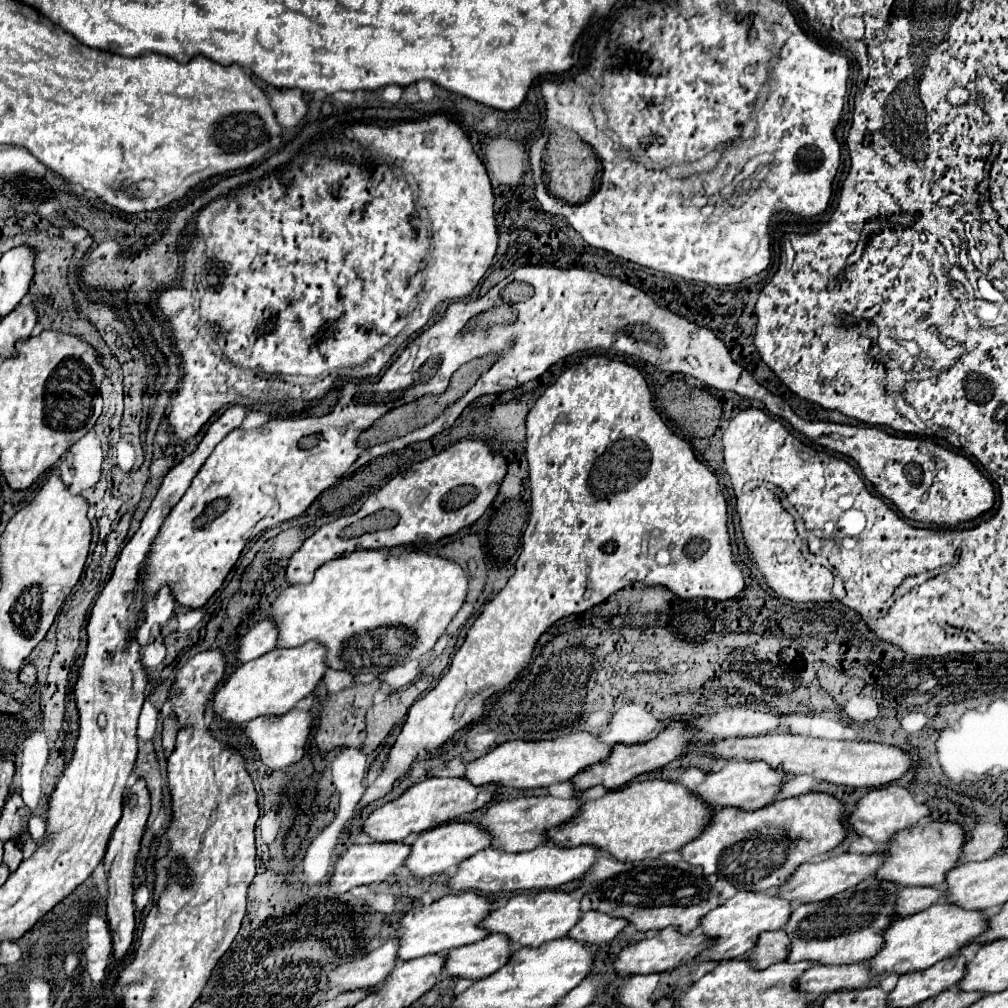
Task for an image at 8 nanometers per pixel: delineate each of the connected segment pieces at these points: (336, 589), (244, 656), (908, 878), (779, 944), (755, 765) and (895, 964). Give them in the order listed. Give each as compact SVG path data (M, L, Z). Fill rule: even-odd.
M356 550L352 554L346 554L346 556L340 556L336 560L330 560L328 564L322 564L316 574L314 574L314 580L310 584L298 584L298 586L288 586L282 590L282 594L274 600L272 604L272 620L278 624L280 628L280 636L278 636L278 646L280 648L292 648L292 646L300 646L300 644L306 644L308 640L318 640L322 642L326 648L328 648L328 666L330 668L336 668L336 670L348 670L352 674L380 674L392 666L398 666L398 664L406 664L410 660L416 660L420 656L424 656L426 652L430 652L436 644L436 640L446 632L448 624L452 622L452 618L458 614L458 610L462 608L464 600L466 600L466 594L468 594L468 572L456 564L454 560L448 560L446 556L440 556L432 550L404 550L400 556L392 556L384 550Z
M268 618L252 626L248 634L242 636L236 656L240 662L250 662L274 648L276 648L276 624L272 624L272 620Z
M922 822L896 834L886 846L888 858L878 870L880 880L892 880L902 886L940 886L946 880L946 872L960 866L962 848L966 844L966 830L958 822Z
M784 930L762 932L754 952L750 954L750 962L754 964L754 968L768 968L768 964L784 962L788 958L788 948L790 940Z
M730 760L722 770L710 774L700 786L694 788L694 792L704 798L710 806L738 806L742 810L760 810L768 804L772 804L784 786L784 780L788 780L788 772L780 772L780 768L768 768L762 760L746 762L746 760Z
M952 902L934 904L918 914L896 918L894 924L890 924L884 934L886 938L884 948L868 964L872 966L874 974L880 974L882 970L906 974L912 970L930 968L932 964L958 954L966 944L976 940L976 936L980 936L980 932L988 928L986 922L988 916L980 910L964 910Z

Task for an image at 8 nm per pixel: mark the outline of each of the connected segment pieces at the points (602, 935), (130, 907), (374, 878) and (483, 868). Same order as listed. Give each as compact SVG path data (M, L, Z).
M590 910L582 914L580 922L568 932L568 936L580 942L588 942L592 946L600 946L602 942L610 942L626 926L628 926L628 920L620 920L616 916Z
M138 778L132 786L128 796L124 798L122 818L118 820L112 836L108 840L106 856L102 860L108 880L108 898L106 898L106 916L112 932L112 956L116 962L124 958L132 940L134 940L134 876L136 876L136 856L140 852L140 840L146 830L146 820L150 816L150 792L144 778Z
M370 842L370 844L354 844L350 846L340 860L336 862L334 876L330 878L330 888L334 892L348 892L354 886L362 884L374 884L374 882L384 882L386 878L394 876L396 870L404 866L404 860L408 858L410 844L404 842Z
M544 844L540 848L528 850L528 852L500 852L500 848L486 848L482 852L476 852L468 860L460 864L460 870L448 880L448 886L456 892L462 890L478 890L484 894L496 894L496 892L512 892L512 890L546 890L546 888L558 888L566 882L582 878L592 864L600 858L602 850L596 846L574 846L564 848L556 844Z

